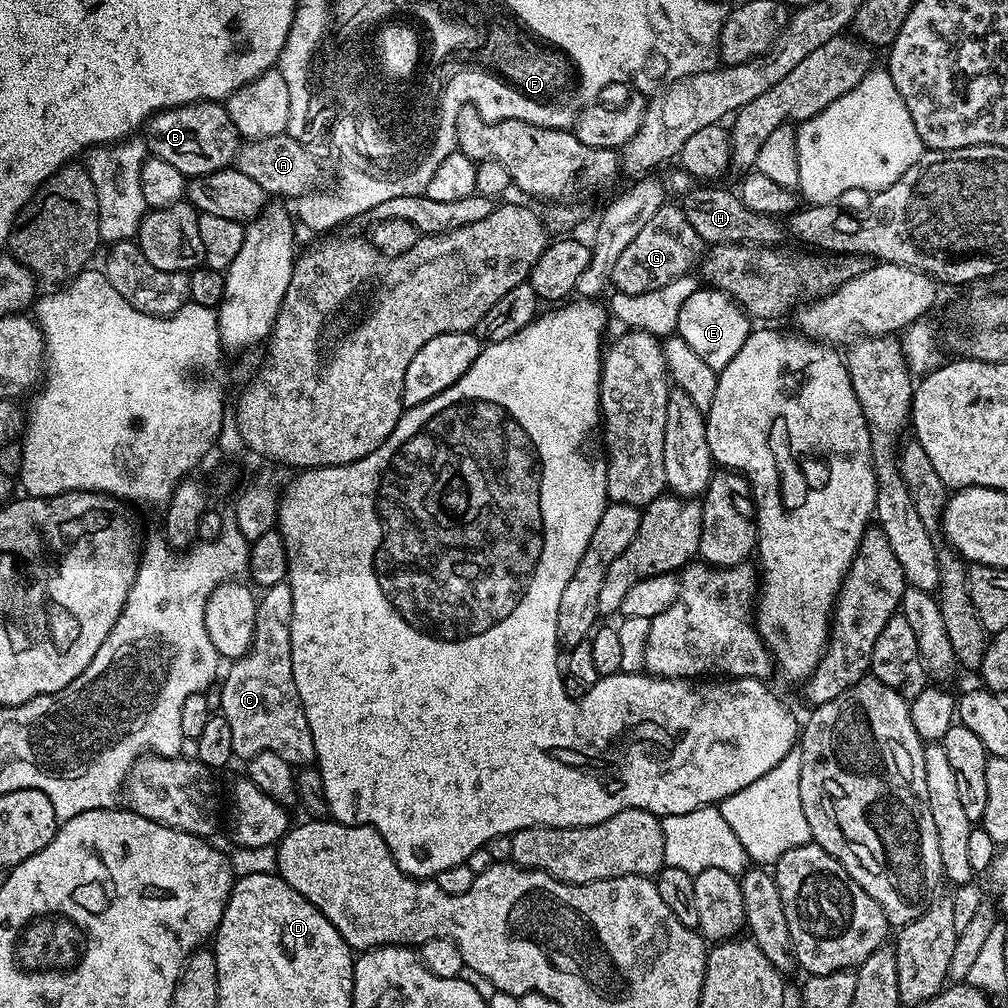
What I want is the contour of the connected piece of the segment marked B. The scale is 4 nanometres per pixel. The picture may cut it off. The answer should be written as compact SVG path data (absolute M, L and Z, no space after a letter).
M197 100L195 104L183 104L156 112L145 123L142 135L151 155L170 162L185 178L205 176L229 167L240 153L242 137L238 126L230 122L230 114L223 103Z

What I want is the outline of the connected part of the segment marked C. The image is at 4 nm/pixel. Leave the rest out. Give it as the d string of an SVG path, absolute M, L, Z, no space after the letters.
M287 582L263 589L256 602L256 621L250 650L245 656L231 661L227 665L228 673L227 668L223 673L224 685L220 688L218 712L230 726L230 735L234 741L233 757L251 758L263 752L273 752L286 758L286 762L293 766L308 766L316 759L310 722L306 722L304 707L298 698L298 686L294 686L294 670L290 658L290 618L293 614L294 598Z

